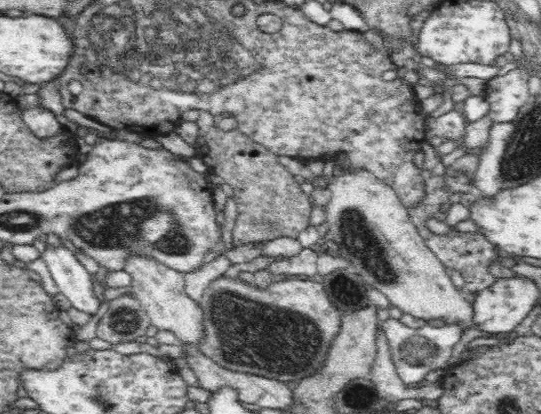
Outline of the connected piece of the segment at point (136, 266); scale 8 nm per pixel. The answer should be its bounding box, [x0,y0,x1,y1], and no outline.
[124,256,204,347]

